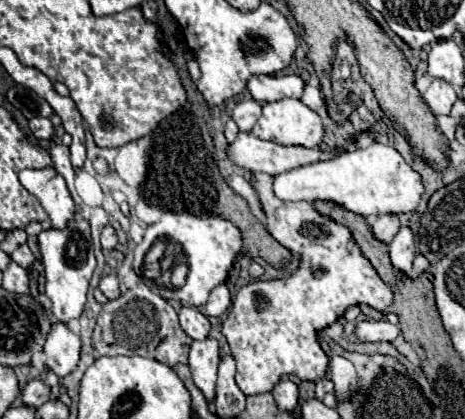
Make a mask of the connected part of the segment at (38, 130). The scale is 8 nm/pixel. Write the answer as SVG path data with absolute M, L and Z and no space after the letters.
M33 117L33 119L29 121L29 129L33 131L33 135L35 135L37 139L51 139L51 137L55 135L53 123L51 123L49 119L45 119L45 117Z

